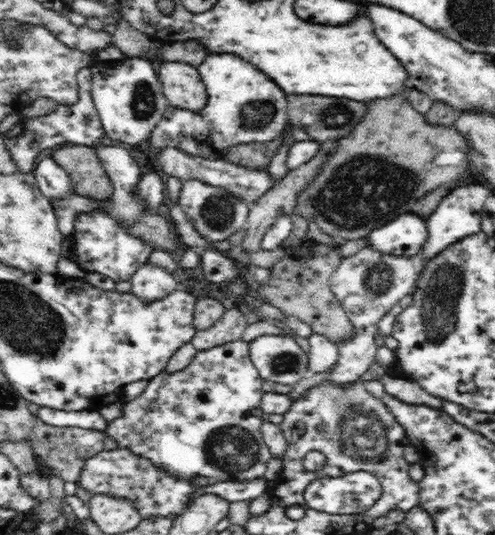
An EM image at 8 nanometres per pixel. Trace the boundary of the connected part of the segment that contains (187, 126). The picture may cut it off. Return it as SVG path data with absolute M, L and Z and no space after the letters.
M229 53L223 55L209 55L199 67L201 79L205 83L208 101L201 110L185 110L170 106L161 119L154 127L155 131L151 133L149 140L149 151L151 155L157 153L157 159L161 151L165 148L177 148L185 155L201 156L201 159L211 161L225 161L223 151L231 145L239 145L240 143L267 143L273 139L281 137L285 133L285 125L289 125L289 95L283 93L281 89L277 89L277 85L273 85L273 81L269 81L269 77L265 77L265 73L253 69L253 65L249 65L249 61L241 61L239 57L229 57Z

